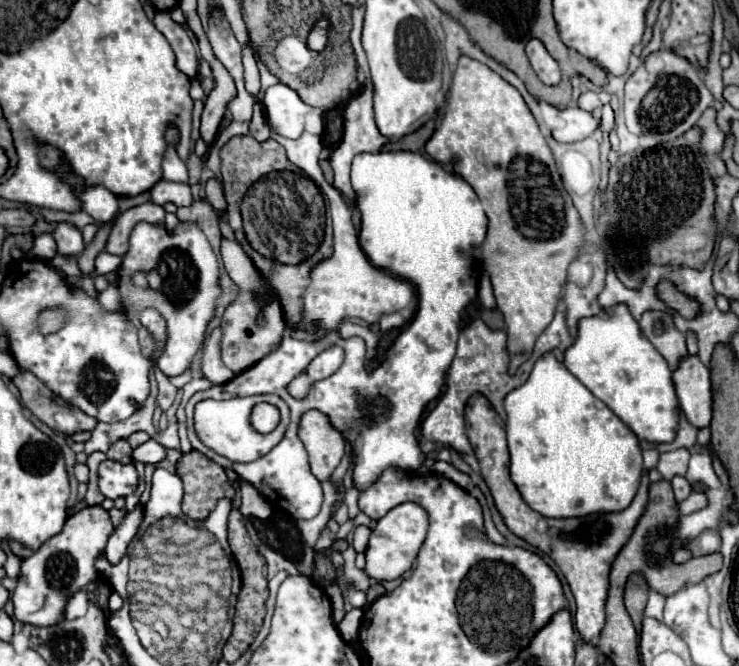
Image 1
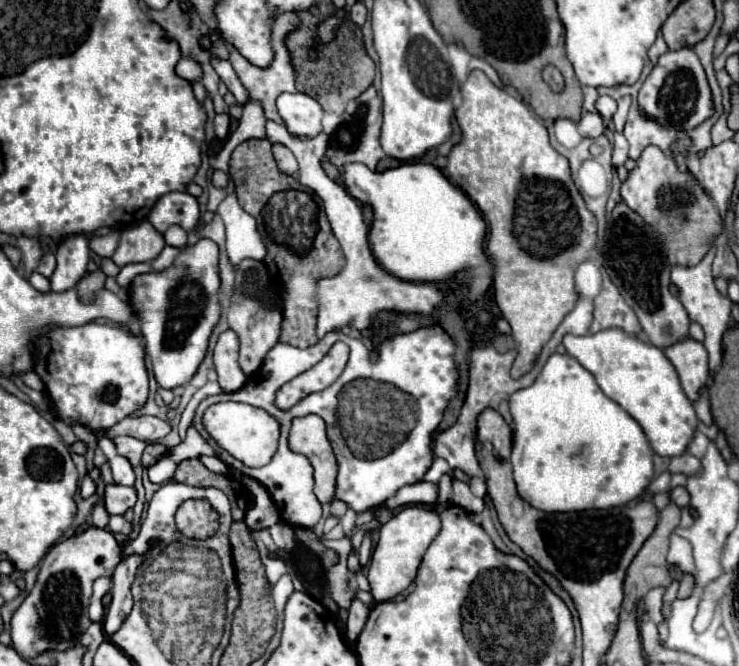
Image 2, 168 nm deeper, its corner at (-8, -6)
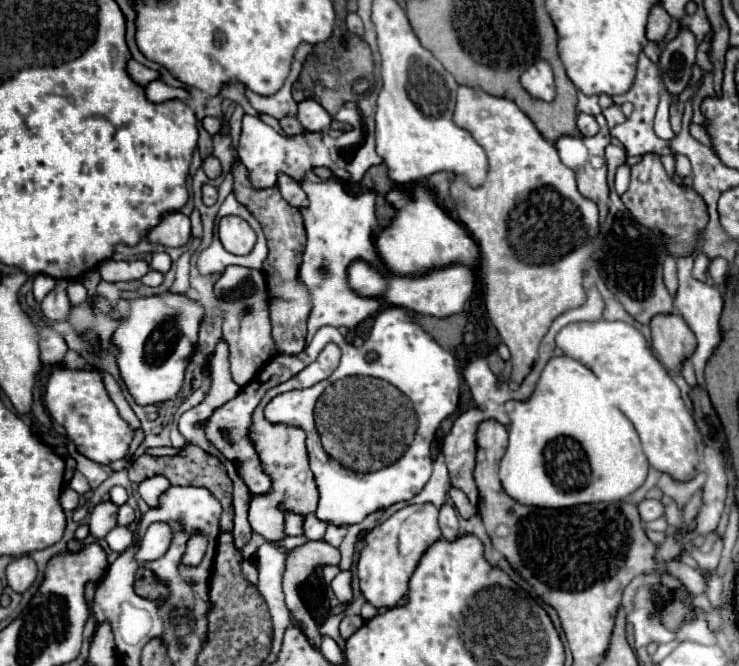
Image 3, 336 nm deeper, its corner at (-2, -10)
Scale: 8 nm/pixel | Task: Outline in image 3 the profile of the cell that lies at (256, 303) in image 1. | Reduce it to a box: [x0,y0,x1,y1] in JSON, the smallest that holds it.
[214,267,278,387]

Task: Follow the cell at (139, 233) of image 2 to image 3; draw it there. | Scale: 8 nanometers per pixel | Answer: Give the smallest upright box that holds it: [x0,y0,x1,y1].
[98,261,148,283]

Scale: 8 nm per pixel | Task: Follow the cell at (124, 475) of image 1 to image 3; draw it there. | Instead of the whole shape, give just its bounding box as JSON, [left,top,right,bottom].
[90,503,118,539]

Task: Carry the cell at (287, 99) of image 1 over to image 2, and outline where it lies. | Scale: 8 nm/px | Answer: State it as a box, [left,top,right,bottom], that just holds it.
[276,93,322,139]

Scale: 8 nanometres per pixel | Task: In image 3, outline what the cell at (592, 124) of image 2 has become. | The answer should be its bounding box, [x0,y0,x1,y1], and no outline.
[578,113,600,137]

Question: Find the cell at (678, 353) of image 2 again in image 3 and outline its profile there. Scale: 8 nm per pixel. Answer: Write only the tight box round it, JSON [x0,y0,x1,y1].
[650,313,696,369]

